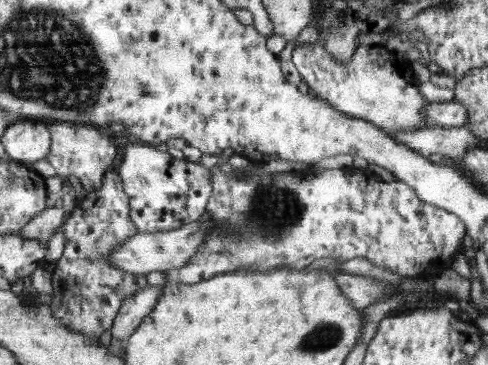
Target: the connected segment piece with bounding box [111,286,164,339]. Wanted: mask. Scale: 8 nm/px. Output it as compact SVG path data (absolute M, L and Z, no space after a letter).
M148 286L141 289L135 296L128 298L121 306L119 316L111 328L112 336L119 339L133 336L144 318L156 308L163 290L164 286Z

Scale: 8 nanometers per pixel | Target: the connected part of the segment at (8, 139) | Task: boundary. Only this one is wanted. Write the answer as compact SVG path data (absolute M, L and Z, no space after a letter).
M33 119L13 122L4 132L2 145L9 158L33 165L51 153L50 126L36 123Z

